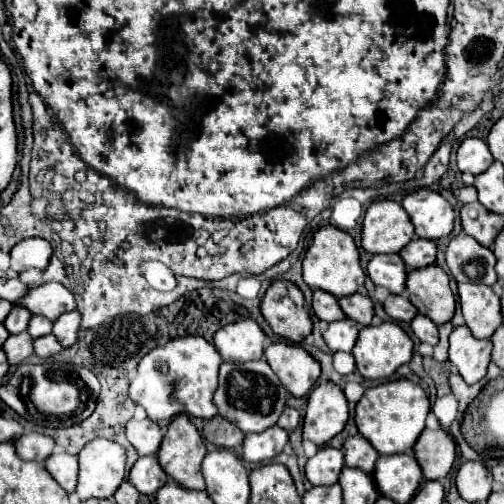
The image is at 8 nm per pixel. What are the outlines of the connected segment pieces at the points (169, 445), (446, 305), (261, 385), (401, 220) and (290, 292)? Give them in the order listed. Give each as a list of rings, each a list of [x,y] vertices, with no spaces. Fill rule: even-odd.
[[[184,415],[172,419],[156,453],[166,475],[186,489],[202,491],[204,477],[200,473],[200,463],[204,455],[206,447],[194,423]]]
[[[438,265],[410,271],[406,289],[418,313],[432,317],[436,325],[448,323],[452,319],[456,301],[450,289],[450,279]]]
[[[248,361],[248,363],[240,363],[240,365],[238,363],[222,363],[220,365],[220,383],[214,393],[214,405],[218,407],[218,415],[228,417],[244,433],[262,433],[268,427],[276,425],[276,421],[284,409],[286,397],[288,397],[288,391],[280,385],[278,377],[272,373],[272,369],[268,367],[266,361]]]
[[[382,199],[374,201],[362,223],[362,249],[366,253],[398,253],[414,239],[414,227],[400,203]]]
[[[274,281],[262,297],[260,311],[272,331],[292,343],[302,343],[312,333],[312,319],[304,311],[304,295],[290,281]]]

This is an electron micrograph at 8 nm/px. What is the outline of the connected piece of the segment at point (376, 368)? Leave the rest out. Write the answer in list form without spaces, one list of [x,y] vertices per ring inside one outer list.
[[[392,321],[362,327],[352,355],[364,379],[386,379],[412,359],[412,339]]]

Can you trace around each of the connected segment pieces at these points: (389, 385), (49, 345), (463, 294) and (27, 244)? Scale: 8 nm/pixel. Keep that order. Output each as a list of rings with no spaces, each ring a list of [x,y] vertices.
[[[408,379],[386,381],[366,389],[356,405],[356,427],[358,433],[372,443],[380,455],[410,453],[422,429],[426,427],[426,415],[430,413],[430,401],[418,383]]]
[[[50,333],[50,335],[44,335],[44,337],[36,339],[36,343],[34,343],[34,351],[36,351],[38,357],[48,359],[48,357],[60,353],[60,351],[62,351],[62,345],[60,345],[60,341],[56,339],[56,335],[52,337],[52,333]]]
[[[460,283],[458,297],[466,327],[476,339],[490,339],[502,323],[500,297],[488,285]]]
[[[32,237],[18,241],[10,251],[10,269],[22,273],[26,269],[46,269],[52,255],[52,247],[46,239]]]

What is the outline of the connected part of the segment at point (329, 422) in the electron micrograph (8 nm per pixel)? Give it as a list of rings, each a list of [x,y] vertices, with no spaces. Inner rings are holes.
[[[330,381],[316,385],[308,397],[308,407],[302,423],[304,439],[322,447],[344,429],[346,421],[348,405],[342,389]]]

